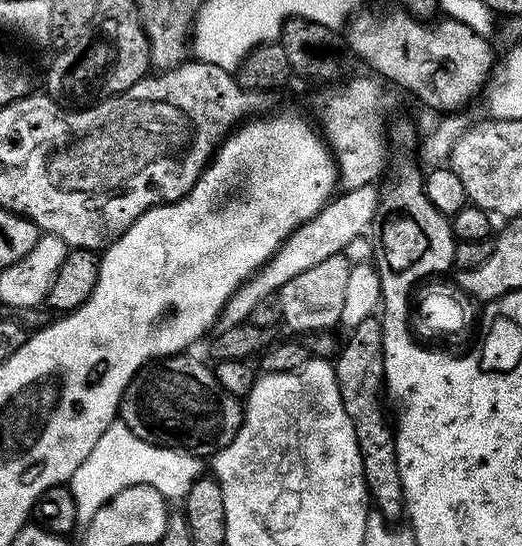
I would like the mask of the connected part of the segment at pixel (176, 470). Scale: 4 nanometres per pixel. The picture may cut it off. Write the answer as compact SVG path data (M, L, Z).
M119 420L112 422L102 436L98 436L98 444L78 464L78 472L74 472L72 481L72 495L76 505L77 523L86 524L118 492L131 486L146 484L154 488L166 500L183 500L186 492L190 492L190 484L202 476L200 470L201 459L186 450L173 450L170 446L155 446L130 432L126 424Z

